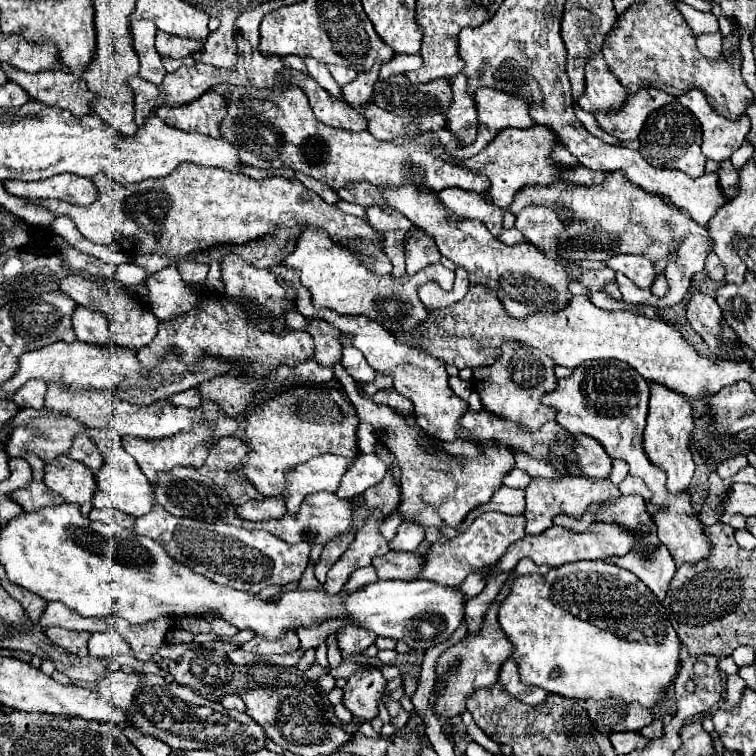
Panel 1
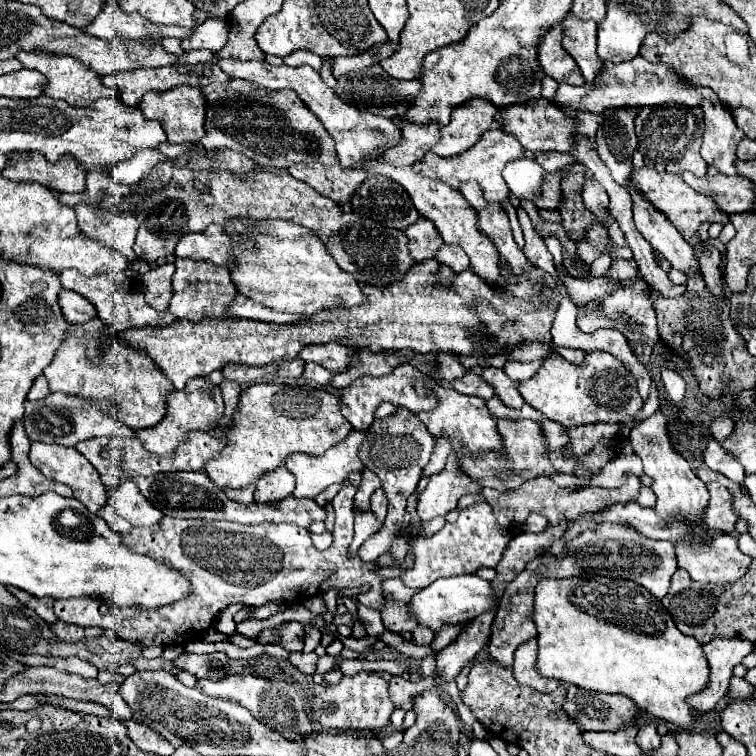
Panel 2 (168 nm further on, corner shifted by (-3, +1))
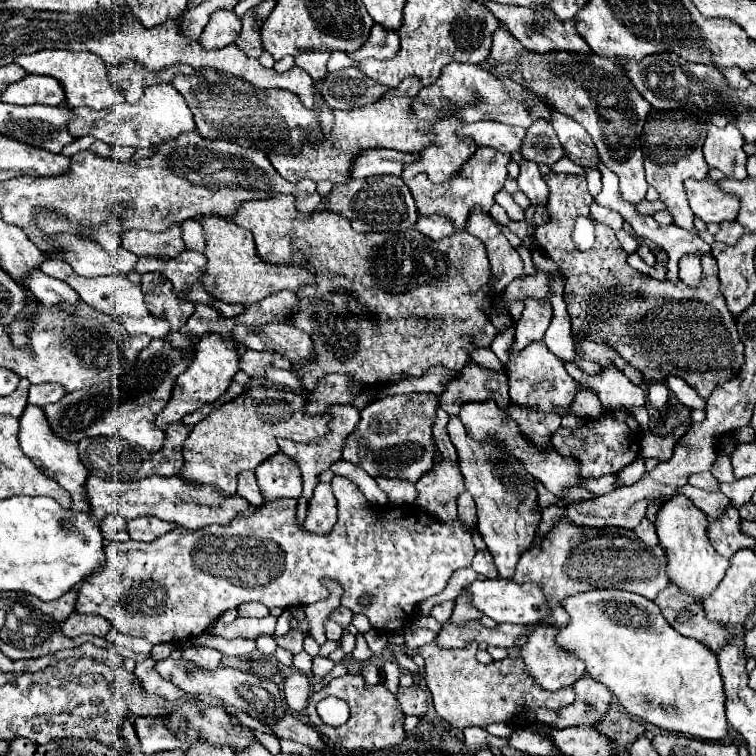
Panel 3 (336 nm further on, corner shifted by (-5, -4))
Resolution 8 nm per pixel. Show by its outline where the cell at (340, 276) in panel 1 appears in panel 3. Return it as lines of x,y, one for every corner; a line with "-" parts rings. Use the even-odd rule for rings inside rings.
213,213
203,215
199,223
205,233
203,255
207,257
207,265
201,275
201,285
211,297
221,299
225,303
241,303
249,307
281,289
295,291
299,285
315,281
307,273
307,269
303,269
303,265
267,265
265,261
259,261
251,231
235,225
233,221
227,221
225,217

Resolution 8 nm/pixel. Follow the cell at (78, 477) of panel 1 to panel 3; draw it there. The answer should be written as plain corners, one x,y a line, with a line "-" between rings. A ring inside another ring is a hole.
27,405
21,419
19,419
19,445
23,449
23,453
43,469
45,475
51,475
63,489
67,489
73,497
71,501
71,507
73,509
79,509
79,511
87,511
87,501
83,501
83,481
87,479
87,469
83,467
81,459
79,459
79,453
77,453
77,445
75,443
69,443
65,439
59,439
45,413
43,413
43,407
37,407
37,405

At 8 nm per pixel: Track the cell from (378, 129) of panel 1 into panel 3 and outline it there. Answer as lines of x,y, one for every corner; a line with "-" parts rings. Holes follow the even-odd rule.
303,53
295,57
295,65
307,71
317,81
327,75
327,67
325,67
327,59
329,59
329,53

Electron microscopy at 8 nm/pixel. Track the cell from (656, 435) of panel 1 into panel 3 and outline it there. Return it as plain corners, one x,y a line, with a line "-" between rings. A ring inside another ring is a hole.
673,495
669,501
663,503
657,515
657,535
659,545
665,549
667,555
667,577
669,583
677,585
679,591
691,595
697,601
703,601
709,597
719,581
725,577
725,571
729,569
729,559
723,559
711,543
707,541
707,517
701,509
693,505
691,499
685,495

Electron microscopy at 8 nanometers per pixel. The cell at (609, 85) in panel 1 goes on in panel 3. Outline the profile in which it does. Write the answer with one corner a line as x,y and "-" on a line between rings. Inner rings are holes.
485,3
485,7
497,17
501,25
507,27
507,31
529,51
533,53
547,53
547,51
573,51
573,53
589,53
587,43
575,33
575,21
561,21
553,13
535,13
527,7
515,7
515,5
499,5
499,3

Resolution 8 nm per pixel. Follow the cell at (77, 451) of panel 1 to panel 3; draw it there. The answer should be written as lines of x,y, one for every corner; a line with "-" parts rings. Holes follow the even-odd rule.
173,423
171,429
167,429
167,439
163,449
159,449
157,453
147,453
145,449
139,449
137,445
131,445
129,441
123,441
119,437
91,437
91,439
81,439
77,445
83,465
87,467
89,473
95,473
95,477
115,479
115,481
137,481
151,475
161,475
161,477
177,475
183,463
181,445
185,437
187,429
183,427
183,423

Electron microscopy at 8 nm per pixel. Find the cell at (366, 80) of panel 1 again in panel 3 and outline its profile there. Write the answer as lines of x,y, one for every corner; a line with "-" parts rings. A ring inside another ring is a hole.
375,23
371,27
369,39
363,43
361,49
349,53
351,59
357,63
363,59
391,59
399,51
399,35
395,29
385,29
383,25

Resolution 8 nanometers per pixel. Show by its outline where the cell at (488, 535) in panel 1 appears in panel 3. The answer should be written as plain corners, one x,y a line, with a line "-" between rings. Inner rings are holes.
333,475
331,479
331,489
333,489
333,495
337,499
337,523
333,525
333,529
327,533
327,535
317,535
317,533
309,533
297,519
297,499
265,499
263,505
257,509
257,511
251,511
251,513
241,513
237,515
235,519
231,519
227,525
211,525
211,527
203,527
203,529
187,529
187,527
175,527
173,531
165,533
163,537
151,541
151,543
143,543
143,541
125,541
125,543
107,543
105,547
105,557
107,557
107,563
103,567
99,567
97,571
93,571
89,577
83,579
81,583
81,589
79,589
79,597
77,597
77,603
75,603
75,611
79,613
89,613
89,615
101,615
105,619
109,619
113,623
113,627
121,633
127,633
127,635
133,635
133,637
143,637
147,639
149,643
181,643
181,641
187,641
191,637
197,637
201,633
207,631
207,627
211,627
213,621
217,621
227,609
233,609
233,607
239,607
241,603
247,603
247,601
261,601
265,607
273,609
273,607
303,607
303,605
309,605
309,603
315,603
315,601
321,601
321,599
327,599
329,597
329,591
321,585
321,579
323,577
337,577
337,581
343,585
345,593
343,593
343,599
341,599
341,605
347,607
349,611
353,613
367,613
369,615
369,621
375,629
379,631
385,631
385,633
391,633
391,631
397,631
405,625
409,625
413,619
415,619
415,609
417,605
431,597
431,595
437,595
443,591
443,587
447,585
449,577
453,575
455,569
461,569
461,567
469,567
477,549
471,541
471,531
461,525
459,519
453,519
449,523
445,521
437,521
435,517
431,517
429,513
423,513
419,507
415,505
405,505
405,507
387,507
379,513
375,513
373,505
367,501
367,497
363,495
363,491
347,477
343,475
-
365,593
371,593
373,599
369,603
369,609
361,609
359,605
359,597
365,595

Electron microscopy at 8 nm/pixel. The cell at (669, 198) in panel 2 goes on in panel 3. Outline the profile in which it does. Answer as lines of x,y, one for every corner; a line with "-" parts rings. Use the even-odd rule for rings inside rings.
689,179
685,183
685,191
693,213
705,223
733,221
739,213
739,197
733,193
725,193
711,179

